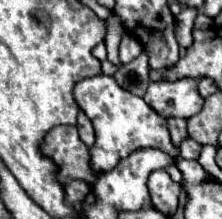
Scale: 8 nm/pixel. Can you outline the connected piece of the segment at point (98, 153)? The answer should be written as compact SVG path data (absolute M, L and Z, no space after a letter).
M94 75L88 79L82 79L74 85L74 99L78 107L88 115L88 119L94 125L96 141L90 147L90 169L94 173L106 173L124 155L130 155L136 151L136 147L156 147L170 157L178 157L178 147L170 141L170 133L166 127L166 119L156 115L142 97L132 95L130 91L124 91L112 77L108 75Z

